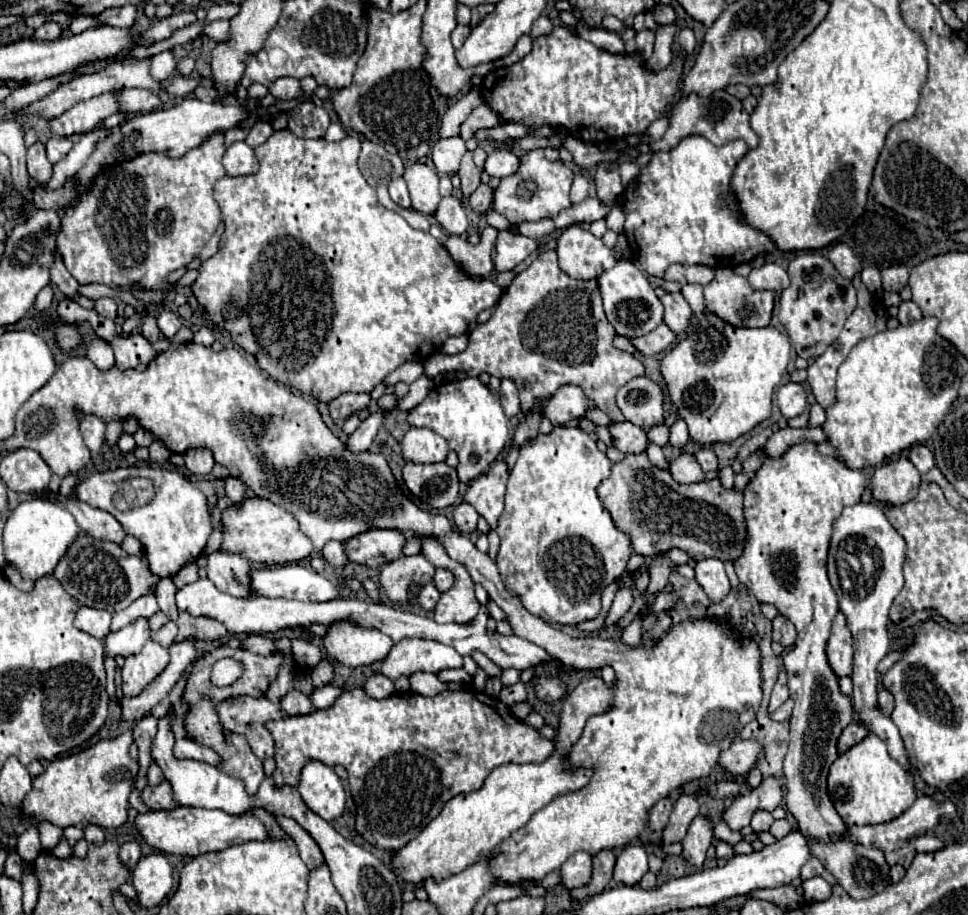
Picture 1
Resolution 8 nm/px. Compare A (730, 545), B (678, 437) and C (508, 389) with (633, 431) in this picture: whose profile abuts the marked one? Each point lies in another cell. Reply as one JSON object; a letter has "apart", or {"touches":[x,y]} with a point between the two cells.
{"A":{"touches":[635,453]},"B":"apart","C":"apart"}

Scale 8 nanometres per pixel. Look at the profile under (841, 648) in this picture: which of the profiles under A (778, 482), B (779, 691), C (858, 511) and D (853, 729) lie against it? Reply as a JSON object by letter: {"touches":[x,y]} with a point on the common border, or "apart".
{"A":{"touches":[826,649]},"B":"apart","C":{"touches":[851,639]},"D":"apart"}

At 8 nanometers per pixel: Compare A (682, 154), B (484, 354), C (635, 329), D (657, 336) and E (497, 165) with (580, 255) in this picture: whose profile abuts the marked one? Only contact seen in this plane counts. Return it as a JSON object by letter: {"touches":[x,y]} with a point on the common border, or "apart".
{"A":{"touches":[632,253]},"B":{"touches":[566,273]},"C":{"touches":[614,265]},"D":"apart","E":"apart"}

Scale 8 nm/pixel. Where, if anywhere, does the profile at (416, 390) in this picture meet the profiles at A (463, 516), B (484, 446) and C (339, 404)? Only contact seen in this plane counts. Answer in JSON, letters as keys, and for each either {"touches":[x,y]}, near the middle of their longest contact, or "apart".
{"A":"apart","B":{"touches":[423,399]},"C":"apart"}

